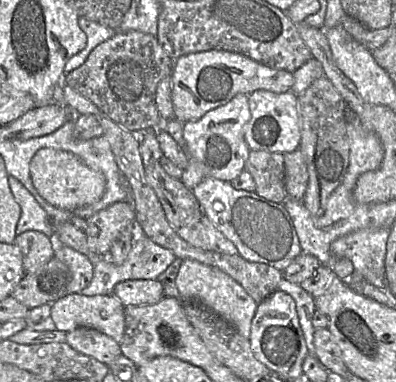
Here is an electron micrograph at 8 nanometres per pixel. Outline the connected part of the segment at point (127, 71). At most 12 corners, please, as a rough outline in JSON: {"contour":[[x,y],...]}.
{"contour":[[116,33],[63,84],[126,130],[158,127],[173,63],[155,36]]}

